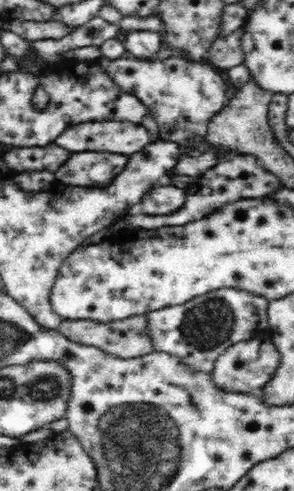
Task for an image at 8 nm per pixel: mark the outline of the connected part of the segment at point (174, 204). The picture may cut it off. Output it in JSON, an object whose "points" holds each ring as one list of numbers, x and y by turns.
{"points":[[156,185,147,192,140,208,149,215,166,215,179,210,187,198,186,190,172,185]]}

